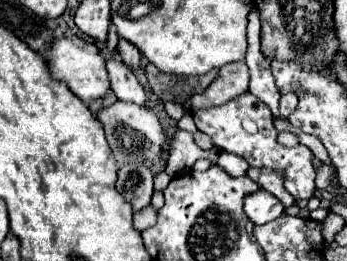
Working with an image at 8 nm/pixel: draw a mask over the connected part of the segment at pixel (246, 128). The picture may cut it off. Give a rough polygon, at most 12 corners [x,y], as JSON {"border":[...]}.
{"border":[[251,92],[193,114],[215,148],[285,172],[299,200],[315,192],[313,152],[277,142]]}

